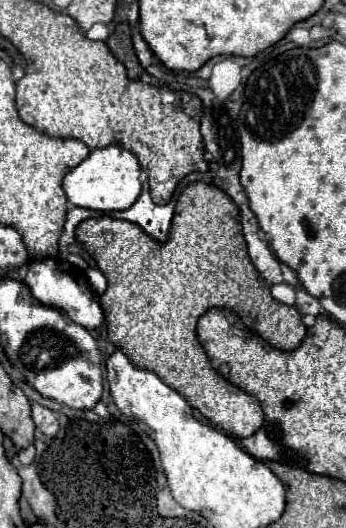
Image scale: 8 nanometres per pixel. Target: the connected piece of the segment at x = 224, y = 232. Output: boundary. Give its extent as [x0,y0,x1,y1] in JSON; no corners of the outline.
[75,182,305,438]

